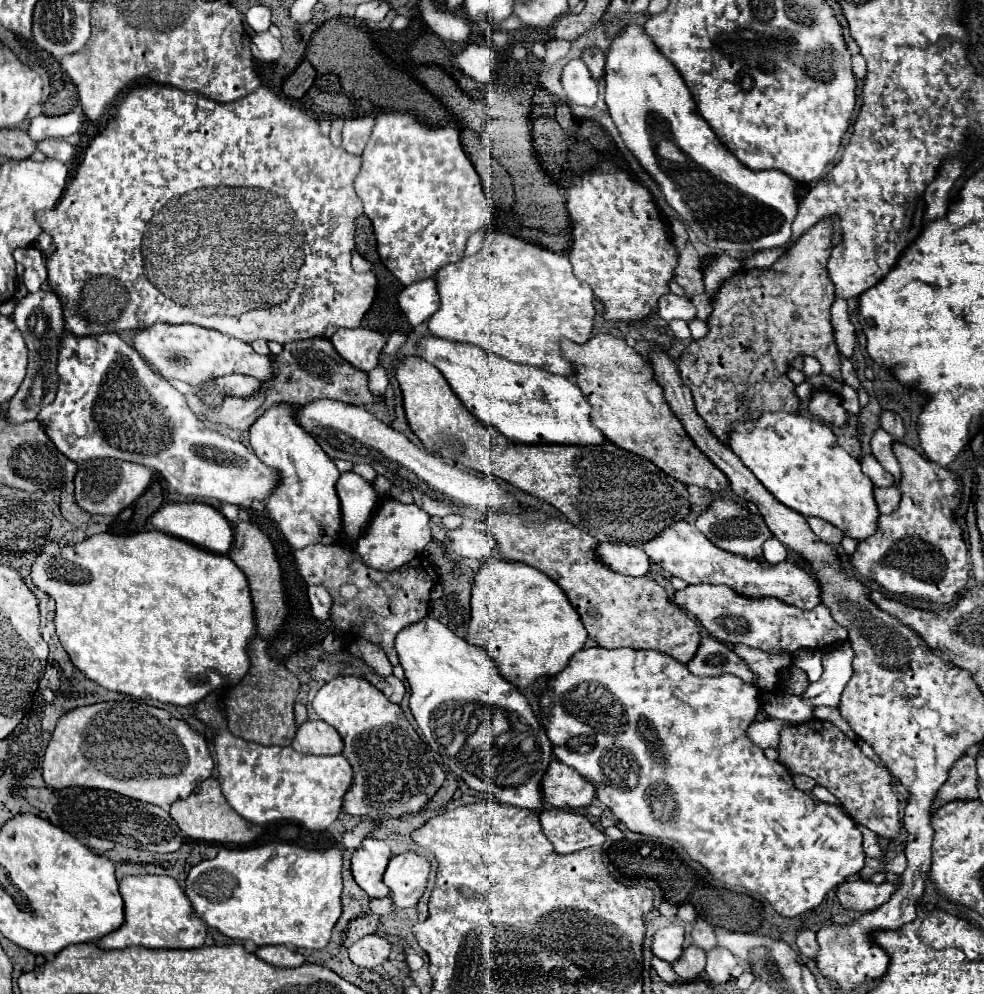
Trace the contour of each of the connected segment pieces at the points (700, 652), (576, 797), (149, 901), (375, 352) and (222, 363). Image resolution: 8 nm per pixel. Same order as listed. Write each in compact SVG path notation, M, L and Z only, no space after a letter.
M704 636L694 658L688 662L688 668L696 676L720 676L720 674L736 674L744 682L752 682L752 672L746 668L744 660L740 660L732 648L724 642L718 642L712 636Z
M556 758L550 762L548 772L544 774L544 784L542 784L544 800L554 806L554 808L584 808L590 806L592 800L596 798L596 788L588 780L584 780L580 774L574 772L574 768L568 768L560 764Z
M126 876L120 880L120 894L124 894L126 922L116 932L100 940L102 948L166 948L166 950L194 950L202 948L206 940L206 924L194 914L192 904L180 884L170 876Z
M342 328L330 338L336 352L362 372L370 372L372 368L376 368L380 350L384 348L386 340L386 336L368 328Z
M156 322L152 326L142 328L134 336L132 346L148 364L152 364L152 368L160 376L164 376L166 380L170 380L170 378L182 380L192 386L200 386L212 378L222 378L222 376L230 376L230 374L246 374L246 376L258 378L262 382L272 380L272 376L274 376L274 356L272 354L268 354L268 356L256 354L254 348L246 342L240 342L232 336L220 334L216 330L200 328L194 324Z

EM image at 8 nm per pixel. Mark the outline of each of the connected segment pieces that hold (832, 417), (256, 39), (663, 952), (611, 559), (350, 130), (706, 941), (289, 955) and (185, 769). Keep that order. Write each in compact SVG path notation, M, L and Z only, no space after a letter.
M814 392L808 402L808 408L812 416L816 416L826 424L832 424L838 428L844 428L848 424L848 412L844 410L838 394L834 392Z
M252 32L250 48L252 54L262 62L276 62L282 56L282 42L270 32Z
M668 926L668 928L662 928L656 932L654 936L654 942L652 942L652 952L668 962L668 964L674 964L682 958L684 954L684 928L678 928L678 926Z
M602 542L598 546L598 556L602 556L604 564L608 562L610 568L616 568L616 572L626 576L644 576L650 570L648 556L642 552L642 548Z
M356 116L356 118L346 118L344 122L344 132L342 132L342 146L344 150L360 156L368 136L374 126L374 116Z
M700 916L700 918L696 920L694 930L692 930L692 940L694 940L696 946L700 946L700 948L704 948L704 950L710 950L710 948L716 946L714 928L712 928L712 924L710 924L704 916Z
M284 946L258 948L256 956L260 956L264 962L268 962L276 968L298 968L298 966L306 964L306 958L296 948L284 948Z
M120 700L120 702L98 702L92 706L82 706L66 712L52 732L52 740L44 754L42 776L46 786L54 790L62 790L68 786L82 788L104 788L118 792L122 796L170 806L180 798L188 798L196 786L210 778L214 770L214 760L210 756L208 744L200 732L196 732L186 720L174 718L168 710L136 702L136 700Z

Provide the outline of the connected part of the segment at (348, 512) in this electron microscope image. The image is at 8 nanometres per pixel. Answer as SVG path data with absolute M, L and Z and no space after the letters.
M342 472L336 490L342 508L344 532L348 538L358 538L378 506L378 494L372 484L354 472Z

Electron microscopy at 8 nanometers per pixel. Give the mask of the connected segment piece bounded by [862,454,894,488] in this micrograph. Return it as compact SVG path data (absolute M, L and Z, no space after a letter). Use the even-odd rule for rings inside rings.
M870 454L862 458L862 472L872 480L874 488L888 488L894 484L894 478Z

